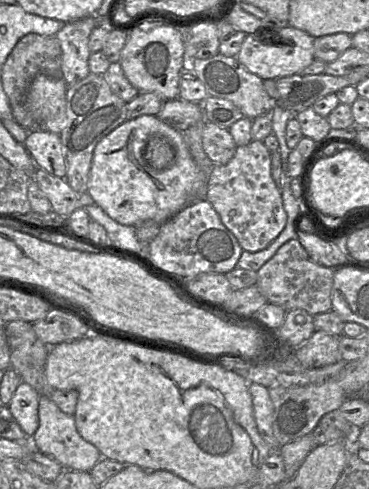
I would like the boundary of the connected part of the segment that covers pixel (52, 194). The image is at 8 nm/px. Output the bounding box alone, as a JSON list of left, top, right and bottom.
[31,168,94,217]

